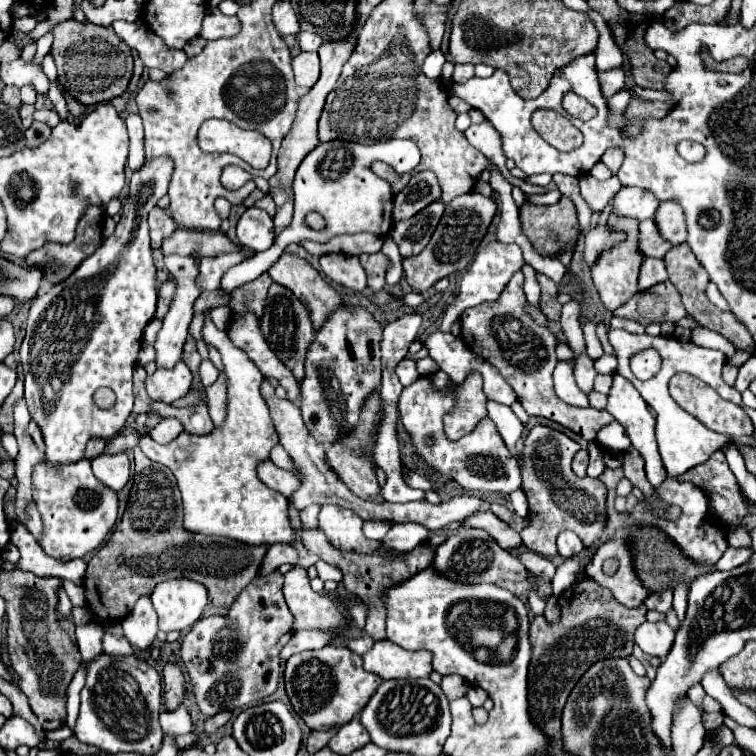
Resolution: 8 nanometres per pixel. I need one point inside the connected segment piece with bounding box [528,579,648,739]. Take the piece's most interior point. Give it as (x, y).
(593, 625)

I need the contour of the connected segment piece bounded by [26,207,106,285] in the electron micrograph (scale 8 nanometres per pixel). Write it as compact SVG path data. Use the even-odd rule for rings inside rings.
M98 207L86 209L84 217L78 223L74 241L66 245L46 243L42 249L36 249L26 257L26 265L40 267L44 277L56 285L70 275L70 269L76 269L94 249L102 243L102 227L104 227L104 213Z

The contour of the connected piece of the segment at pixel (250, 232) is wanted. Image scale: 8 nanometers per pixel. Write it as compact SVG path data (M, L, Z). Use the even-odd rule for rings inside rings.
M248 207L244 215L238 219L236 235L244 247L252 251L266 251L272 247L276 239L274 221L264 209Z

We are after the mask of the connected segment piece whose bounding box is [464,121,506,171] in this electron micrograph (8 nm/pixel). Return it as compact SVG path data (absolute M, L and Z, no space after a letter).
M490 121L470 125L464 131L464 135L478 151L482 151L490 161L494 161L502 171L506 171L506 155L502 153L502 139L498 137L498 131L490 125Z

